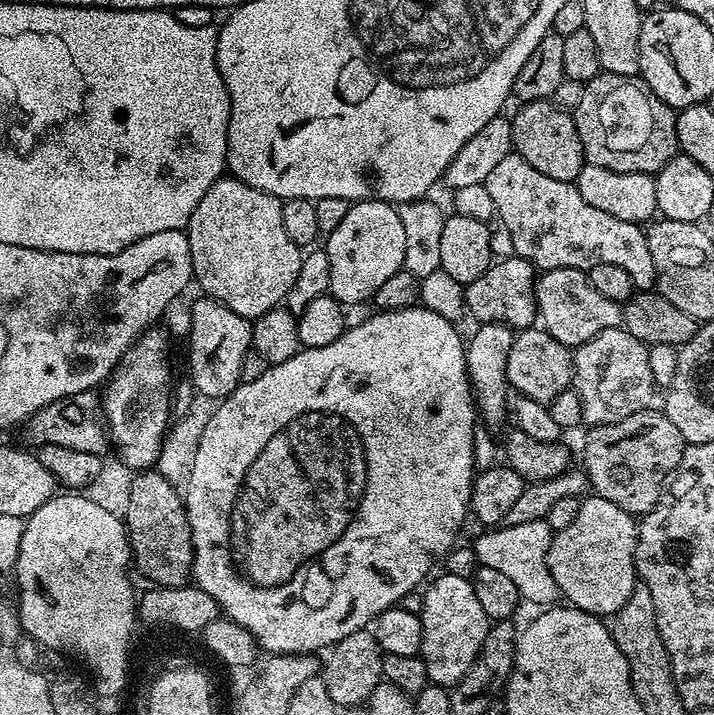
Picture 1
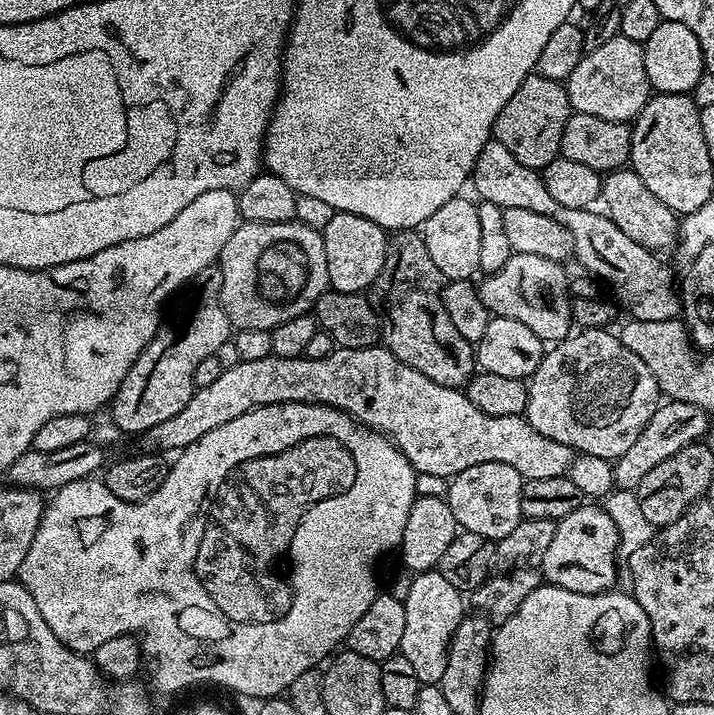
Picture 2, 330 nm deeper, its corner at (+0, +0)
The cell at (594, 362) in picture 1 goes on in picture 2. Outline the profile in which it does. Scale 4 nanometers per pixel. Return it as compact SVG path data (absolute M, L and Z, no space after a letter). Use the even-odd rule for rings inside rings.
M608 328L576 330L553 343L527 385L526 418L538 434L546 434L546 438L554 438L554 442L562 442L577 453L613 462L634 446L638 434L642 434L646 422L650 422L654 410L662 403L662 393L646 362L642 362L638 354L630 354L630 350L622 346L619 335Z

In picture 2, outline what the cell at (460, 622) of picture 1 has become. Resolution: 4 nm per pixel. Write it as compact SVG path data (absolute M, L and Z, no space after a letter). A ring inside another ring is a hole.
M438 570L421 572L413 575L410 594L406 594L404 609L406 610L406 630L402 630L402 642L399 655L410 662L414 674L418 674L421 685L439 685L442 673L446 670L448 647L454 638L454 630L458 630L461 620L466 615L466 600L462 593Z

